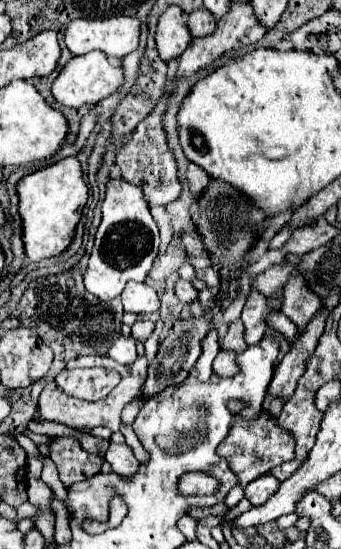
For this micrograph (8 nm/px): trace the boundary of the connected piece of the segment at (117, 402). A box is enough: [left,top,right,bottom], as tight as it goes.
[39,356,147,432]

